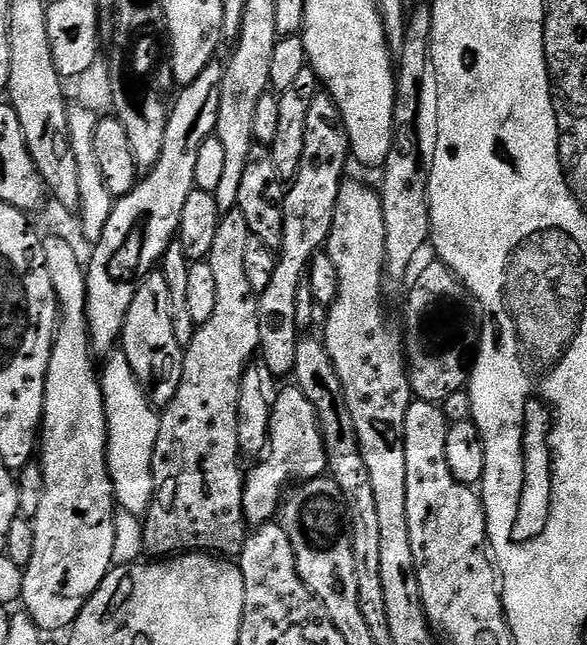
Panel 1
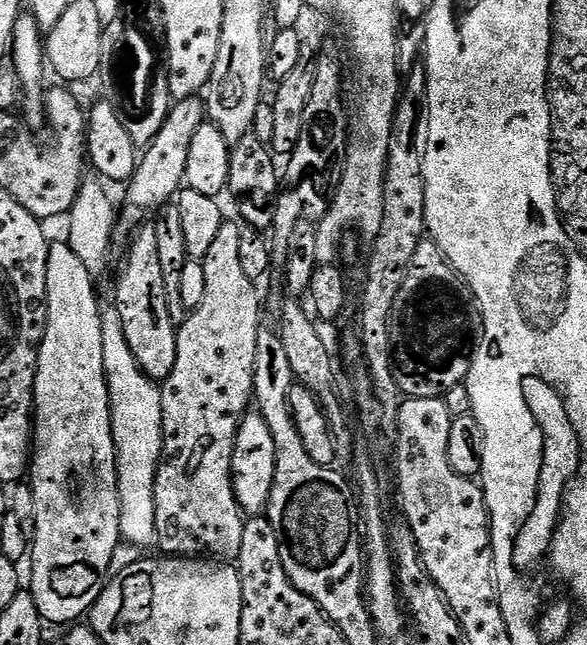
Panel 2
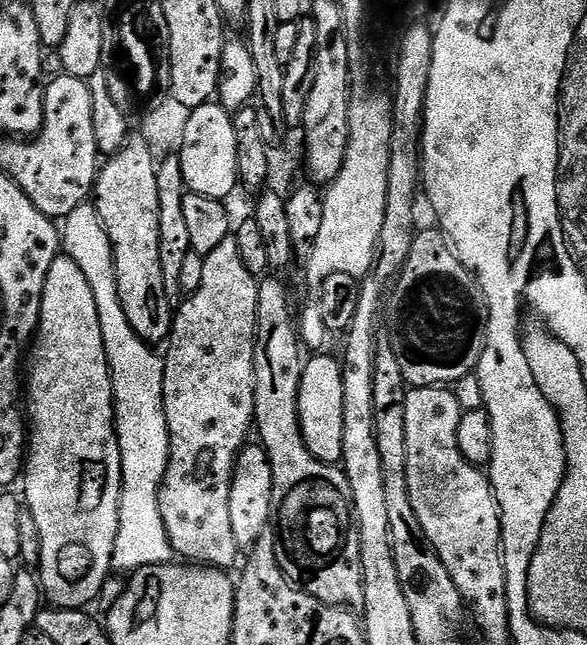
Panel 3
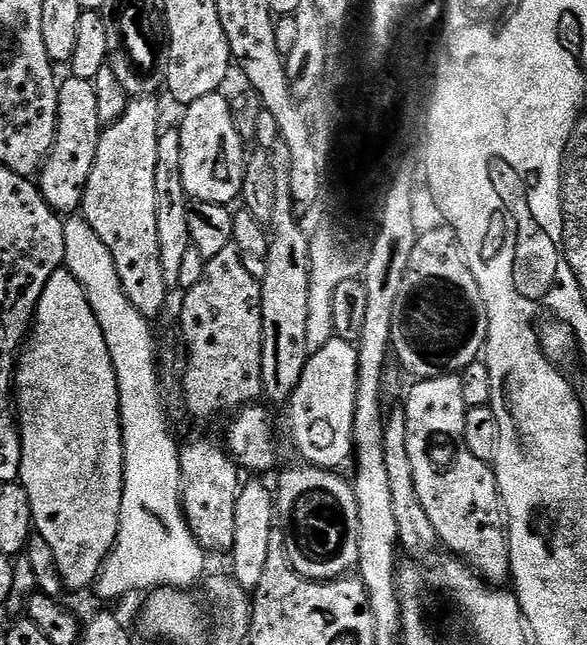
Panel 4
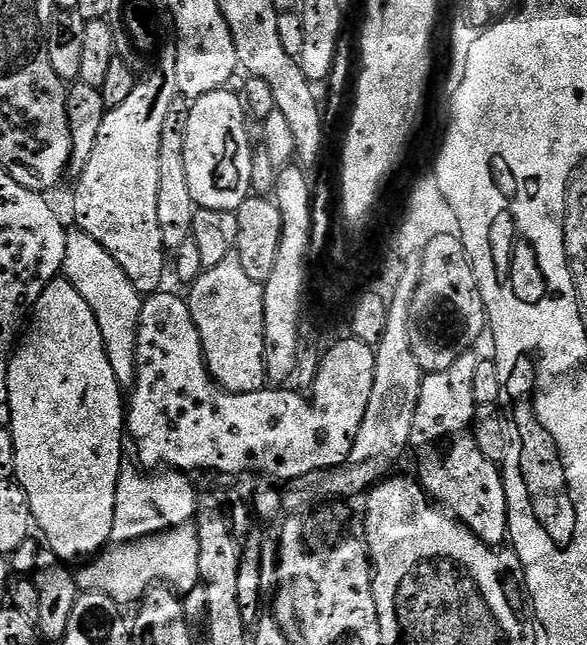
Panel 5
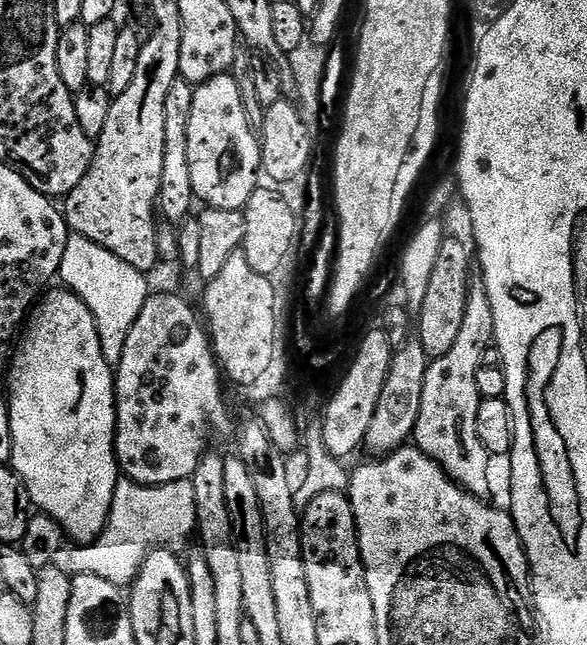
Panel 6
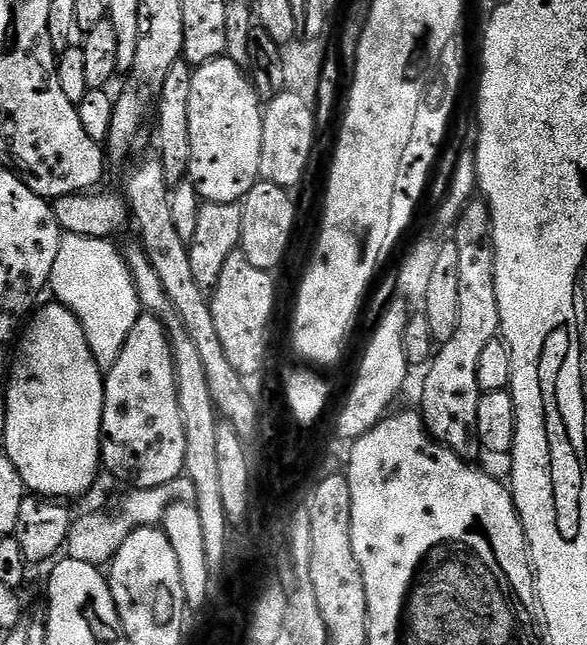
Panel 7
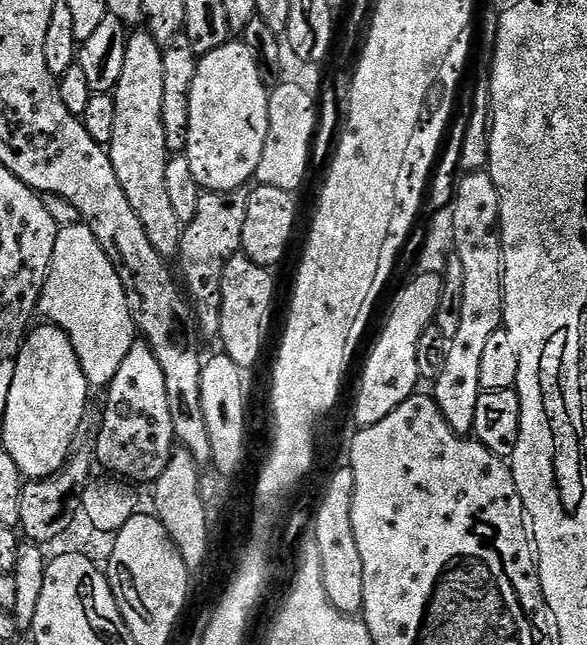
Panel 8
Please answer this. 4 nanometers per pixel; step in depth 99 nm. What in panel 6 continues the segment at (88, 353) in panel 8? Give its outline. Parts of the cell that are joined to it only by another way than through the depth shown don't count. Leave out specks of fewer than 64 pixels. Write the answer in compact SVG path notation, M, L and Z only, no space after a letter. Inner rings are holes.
M75 234L68 237L66 254L62 254L62 266L58 276L63 287L82 298L90 314L94 314L106 362L113 366L119 364L122 349L126 347L126 338L130 334L130 326L134 326L134 321L138 319L138 313L142 311L142 306L150 294L149 277L134 270L134 266L122 262L122 258L110 254L110 250L106 250L98 242L90 242L90 238Z

